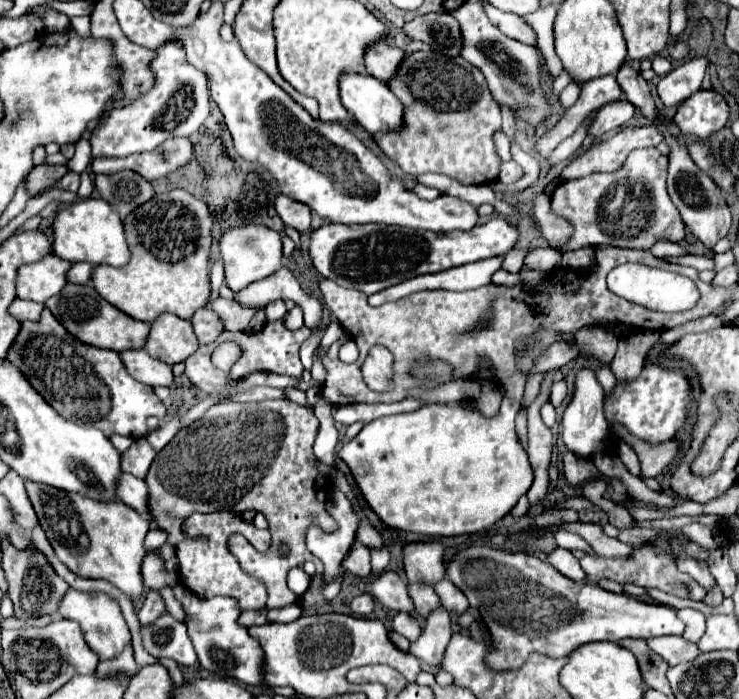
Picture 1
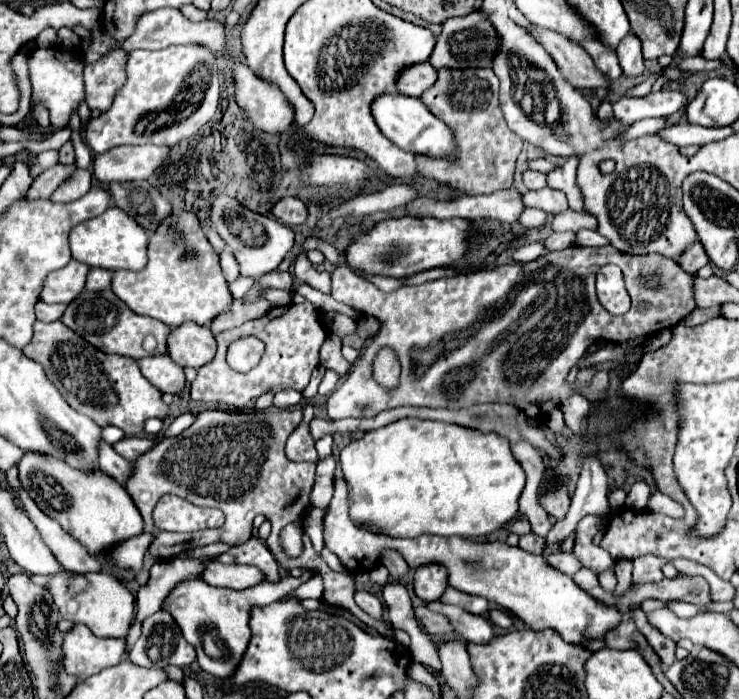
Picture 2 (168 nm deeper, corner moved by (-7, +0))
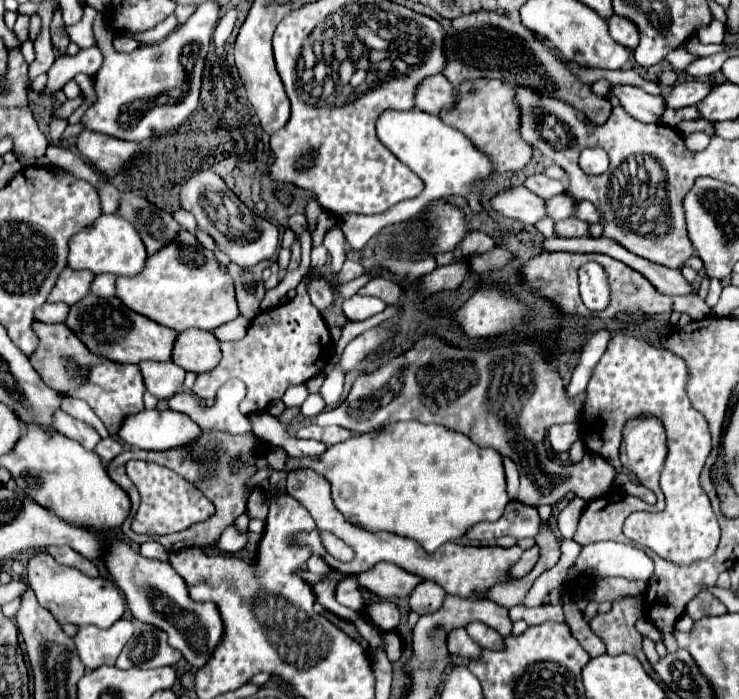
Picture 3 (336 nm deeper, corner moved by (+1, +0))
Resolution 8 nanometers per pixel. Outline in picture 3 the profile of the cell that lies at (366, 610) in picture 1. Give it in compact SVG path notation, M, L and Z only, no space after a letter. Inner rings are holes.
M346 578L344 582L336 584L336 600L342 606L348 606L350 610L360 612L364 608L364 598L356 586L356 582L352 582L352 578Z

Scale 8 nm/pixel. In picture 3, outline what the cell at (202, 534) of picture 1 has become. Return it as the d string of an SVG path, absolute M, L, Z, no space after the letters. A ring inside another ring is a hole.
M128 460L126 474L134 482L140 492L140 508L132 520L132 528L140 534L172 534L188 528L194 522L210 518L214 514L212 502L188 480L164 468L160 464L144 462L144 460Z

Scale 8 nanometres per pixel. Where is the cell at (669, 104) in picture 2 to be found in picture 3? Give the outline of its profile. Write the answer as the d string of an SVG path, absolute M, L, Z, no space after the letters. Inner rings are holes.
M692 80L684 84L676 84L672 92L666 96L666 106L668 108L684 108L684 106L696 106L706 98L710 88L714 86L714 80Z

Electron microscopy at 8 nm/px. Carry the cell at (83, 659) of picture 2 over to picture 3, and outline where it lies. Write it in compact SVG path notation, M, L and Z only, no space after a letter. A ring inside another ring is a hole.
M120 618L108 630L100 630L96 626L82 626L74 642L84 666L88 670L94 670L102 664L114 664L132 634L134 634L132 620Z

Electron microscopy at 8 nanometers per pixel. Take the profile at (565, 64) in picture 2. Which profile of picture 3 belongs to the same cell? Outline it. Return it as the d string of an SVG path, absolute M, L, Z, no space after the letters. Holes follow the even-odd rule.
M614 86L620 104L640 122L660 122L666 104L662 96L650 96L638 86Z

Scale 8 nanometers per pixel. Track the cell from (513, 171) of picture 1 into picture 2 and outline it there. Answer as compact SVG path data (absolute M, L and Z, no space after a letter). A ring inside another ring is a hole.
M526 170L522 174L522 180L528 190L542 190L546 186L546 174L536 172L536 170Z

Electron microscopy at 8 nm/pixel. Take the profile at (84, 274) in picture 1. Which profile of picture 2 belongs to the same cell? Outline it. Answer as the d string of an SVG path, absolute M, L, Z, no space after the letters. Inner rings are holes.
M90 268L86 276L86 290L104 290L110 286L112 272L110 270L100 270L100 268Z

